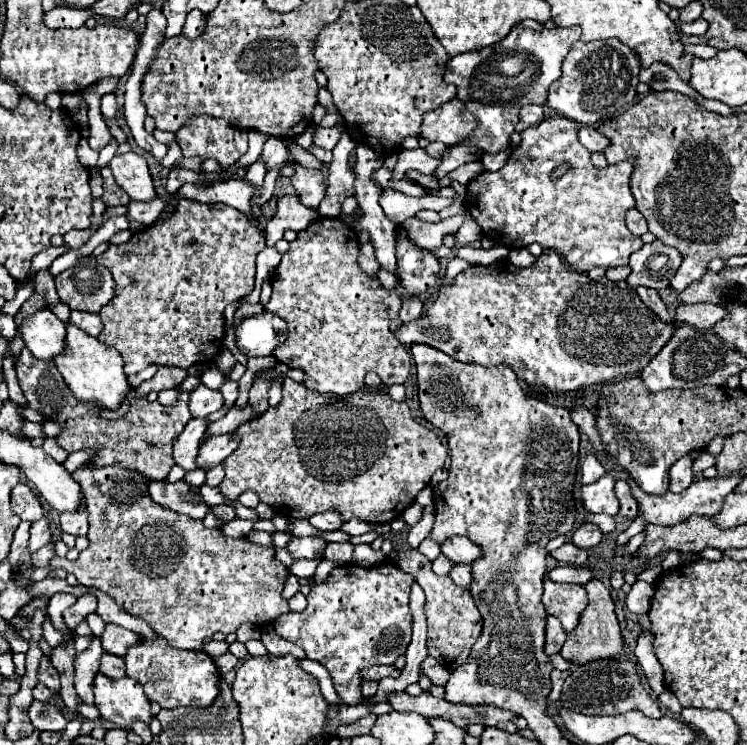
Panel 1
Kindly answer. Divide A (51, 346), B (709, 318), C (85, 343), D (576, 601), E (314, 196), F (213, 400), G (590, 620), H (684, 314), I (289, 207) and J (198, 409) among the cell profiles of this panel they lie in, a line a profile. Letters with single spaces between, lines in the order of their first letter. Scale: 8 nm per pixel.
A
B H
C
D
E
F J
G
I

